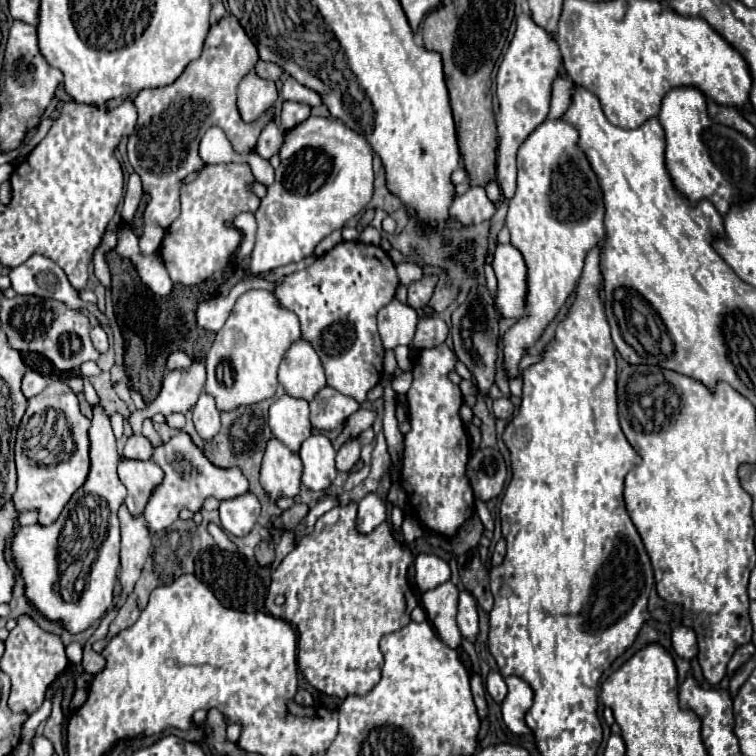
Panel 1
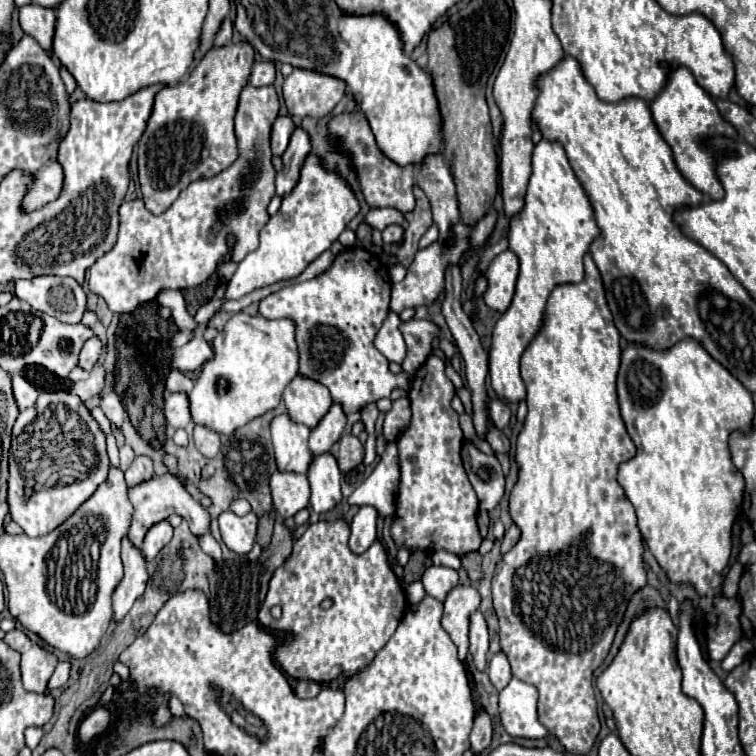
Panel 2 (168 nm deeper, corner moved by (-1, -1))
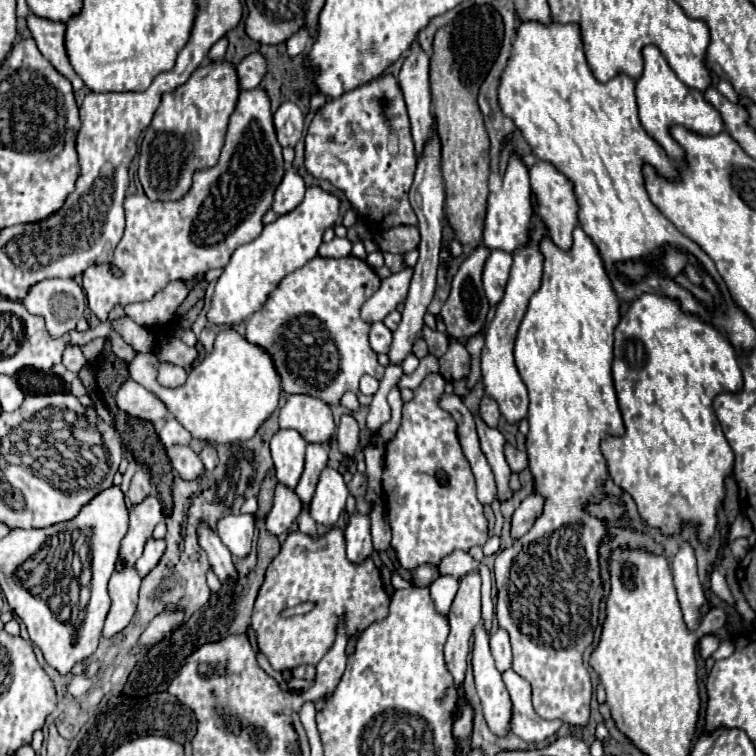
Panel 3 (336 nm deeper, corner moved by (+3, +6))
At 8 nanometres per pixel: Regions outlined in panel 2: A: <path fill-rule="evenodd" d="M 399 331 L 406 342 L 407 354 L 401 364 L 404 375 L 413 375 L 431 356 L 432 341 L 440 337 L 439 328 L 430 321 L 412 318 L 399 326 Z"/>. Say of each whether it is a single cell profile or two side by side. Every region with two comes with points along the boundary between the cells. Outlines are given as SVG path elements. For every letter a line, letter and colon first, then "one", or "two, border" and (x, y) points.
A: one

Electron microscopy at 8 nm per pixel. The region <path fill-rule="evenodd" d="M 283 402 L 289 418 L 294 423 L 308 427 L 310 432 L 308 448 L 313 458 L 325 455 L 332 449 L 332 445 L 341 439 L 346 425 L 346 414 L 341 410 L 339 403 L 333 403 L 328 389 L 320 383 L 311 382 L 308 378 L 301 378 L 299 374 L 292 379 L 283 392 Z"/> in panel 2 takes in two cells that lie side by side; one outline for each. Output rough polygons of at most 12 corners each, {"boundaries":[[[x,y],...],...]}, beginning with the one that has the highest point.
{"boundaries":[[[292,379],[283,402],[294,423],[319,426],[333,405],[320,383]],[[333,403],[311,429],[313,458],[331,451],[343,435],[346,414]]]}

